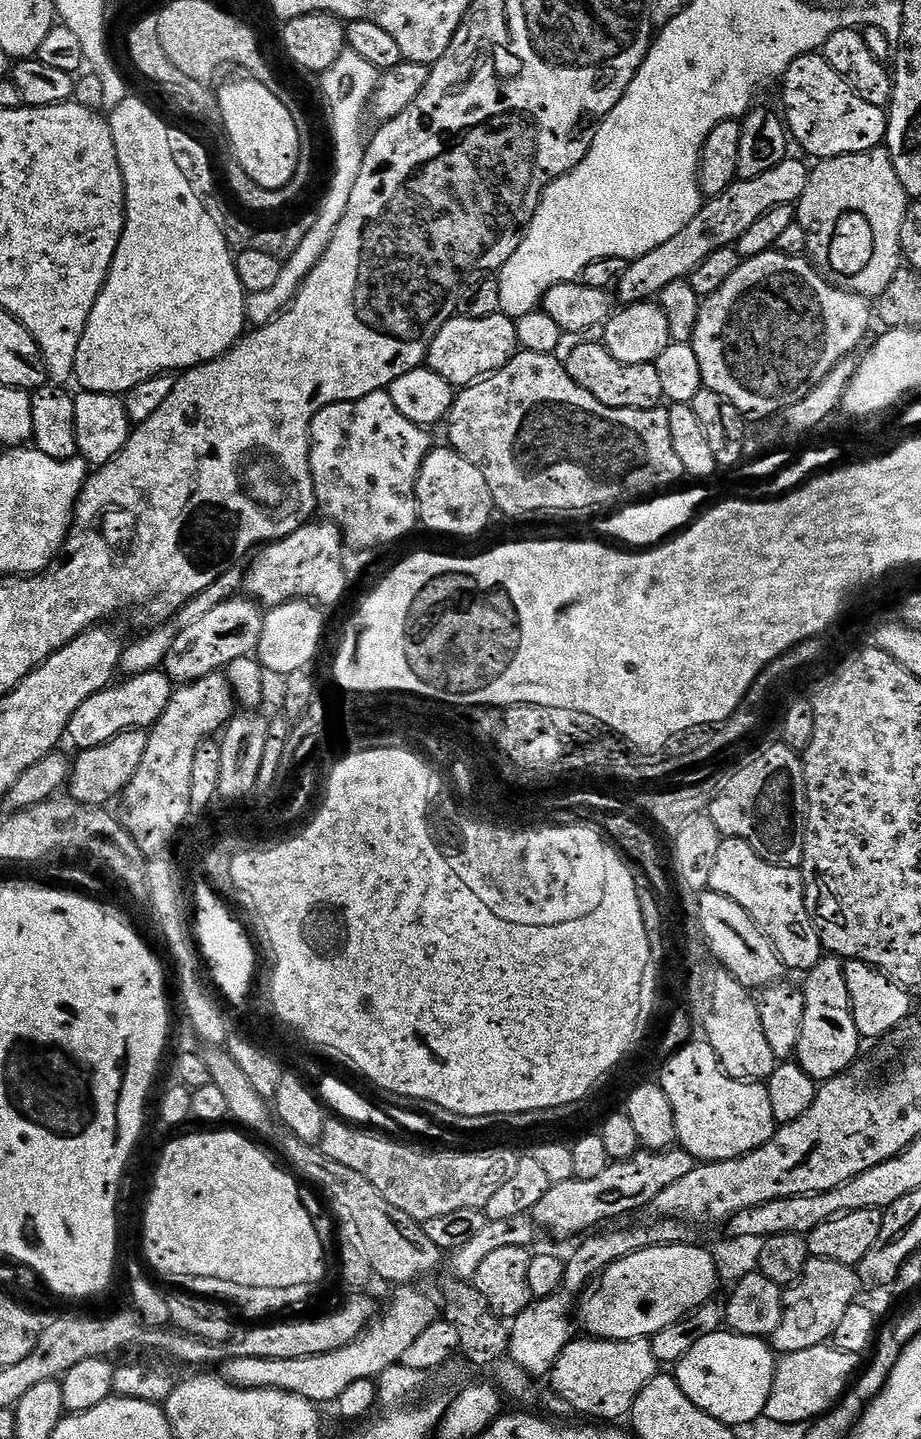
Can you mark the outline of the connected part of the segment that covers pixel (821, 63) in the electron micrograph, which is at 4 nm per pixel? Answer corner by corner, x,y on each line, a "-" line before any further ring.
822,54
799,56
784,72
783,84
782,119
791,139
800,143
805,157
816,156
817,161
829,160
879,148
885,143
888,134
887,111
858,98
842,74
838,74
838,70
834,70

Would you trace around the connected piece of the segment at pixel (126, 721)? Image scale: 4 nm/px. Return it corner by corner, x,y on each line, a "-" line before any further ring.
160,670
121,679
115,686
104,688
98,694
86,698
86,702
74,710
74,718
70,718
68,723
67,739
72,739
76,750
83,750
102,746
126,730
151,729
158,718
162,718
173,691
172,681

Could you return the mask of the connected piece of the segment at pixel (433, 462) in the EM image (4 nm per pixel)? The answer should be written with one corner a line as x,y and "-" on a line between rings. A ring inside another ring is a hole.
433,447
424,460
420,471
420,477
416,483
416,506
420,509
419,523
424,524
432,532
441,532
444,536
476,536
494,517
494,505
490,486
486,486
486,478
482,478
482,470
470,462
466,462
464,456
459,456
451,447

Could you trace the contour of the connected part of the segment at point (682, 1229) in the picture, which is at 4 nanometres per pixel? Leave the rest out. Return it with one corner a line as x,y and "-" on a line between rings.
660,1218
655,1222
657,1224
653,1228
624,1228
621,1232
601,1231
599,1234
589,1235
587,1237
589,1240
572,1257
567,1257
563,1290
555,1292
553,1296
548,1296
544,1300
536,1300
529,1304
526,1310
522,1310
522,1314
518,1314
511,1321
508,1338
508,1356
511,1363
517,1364
521,1371
533,1378
547,1377
558,1354
562,1354
564,1347
574,1339
573,1321
570,1319
574,1303
572,1304
567,1292
583,1293
589,1281
599,1277
600,1273
608,1269
615,1260
626,1258
638,1250
652,1248
655,1244
683,1244
689,1239
687,1223
676,1218

